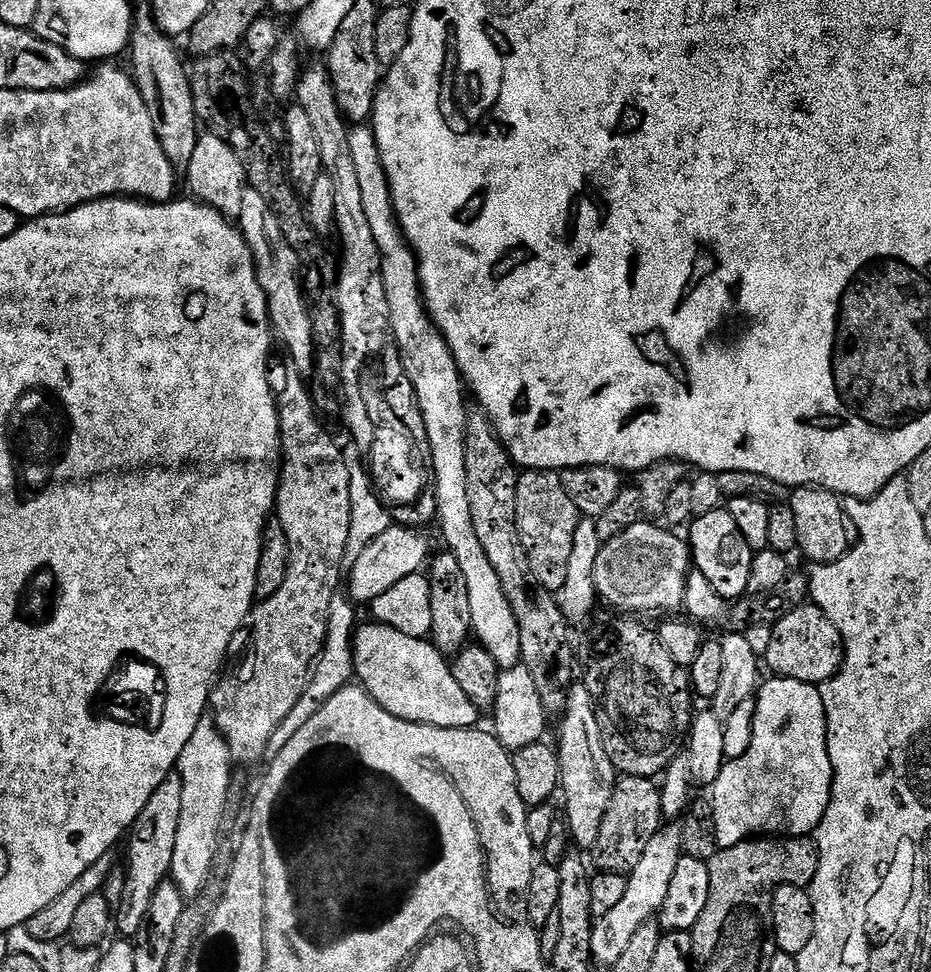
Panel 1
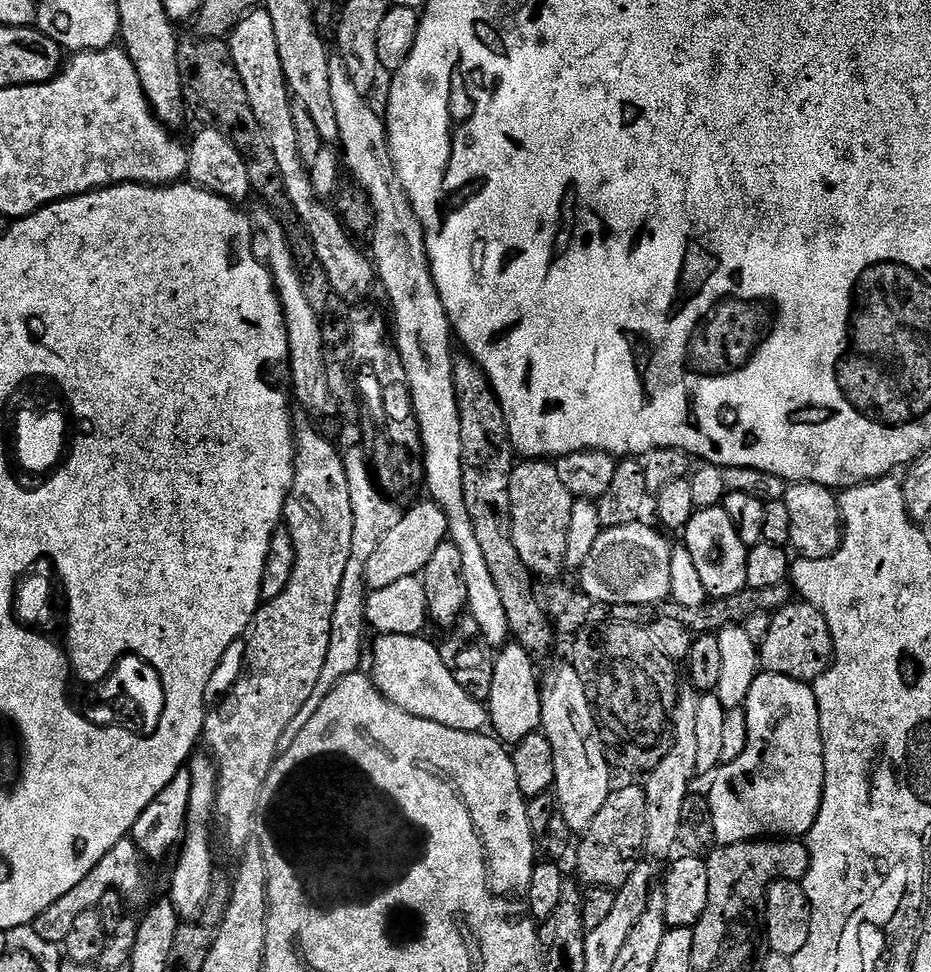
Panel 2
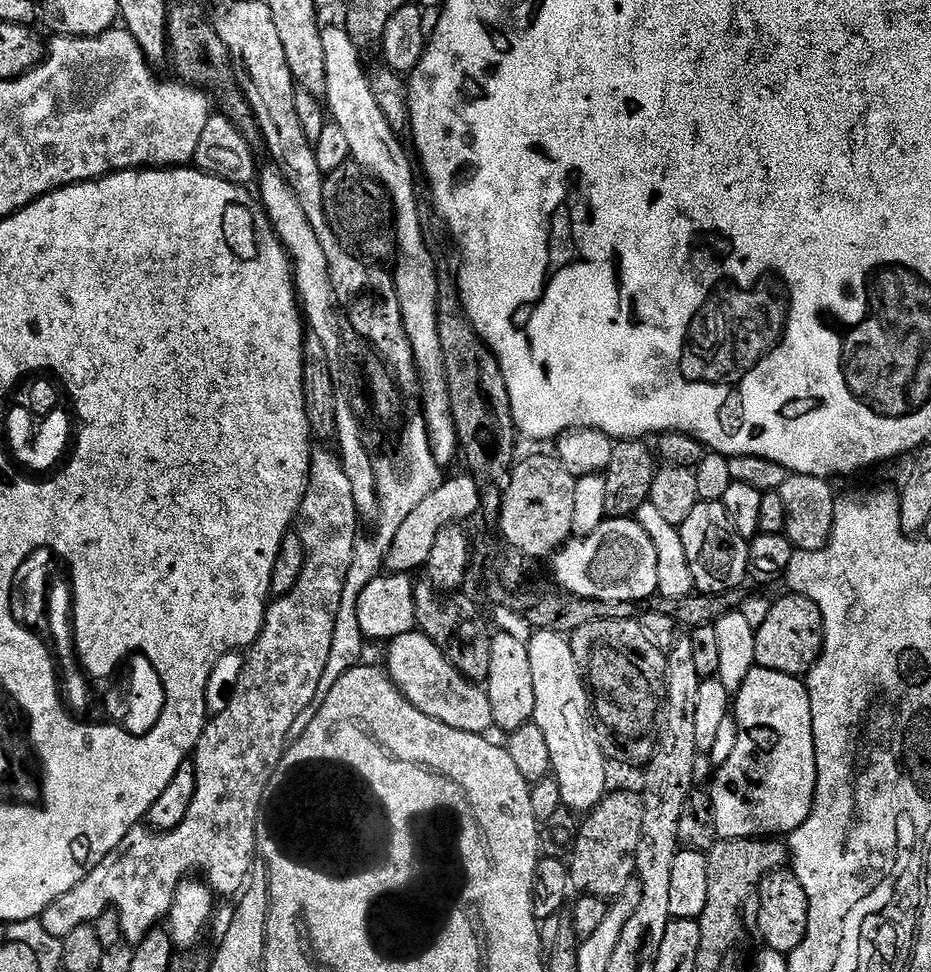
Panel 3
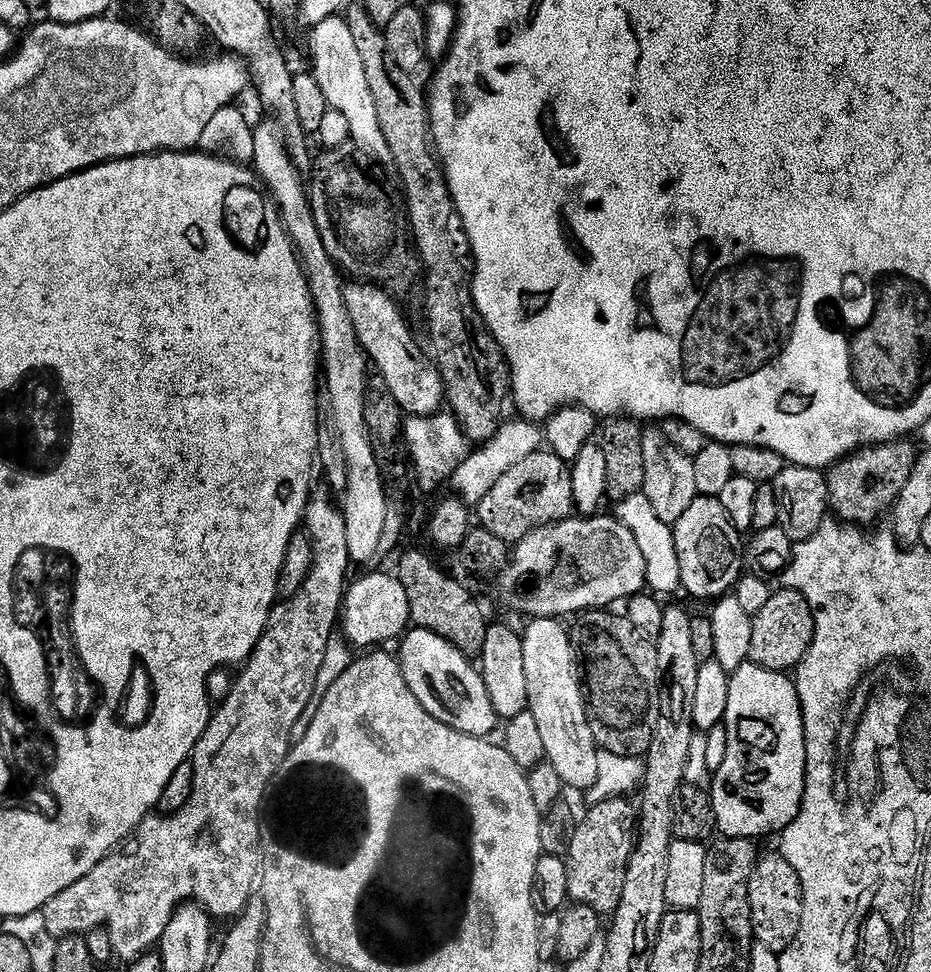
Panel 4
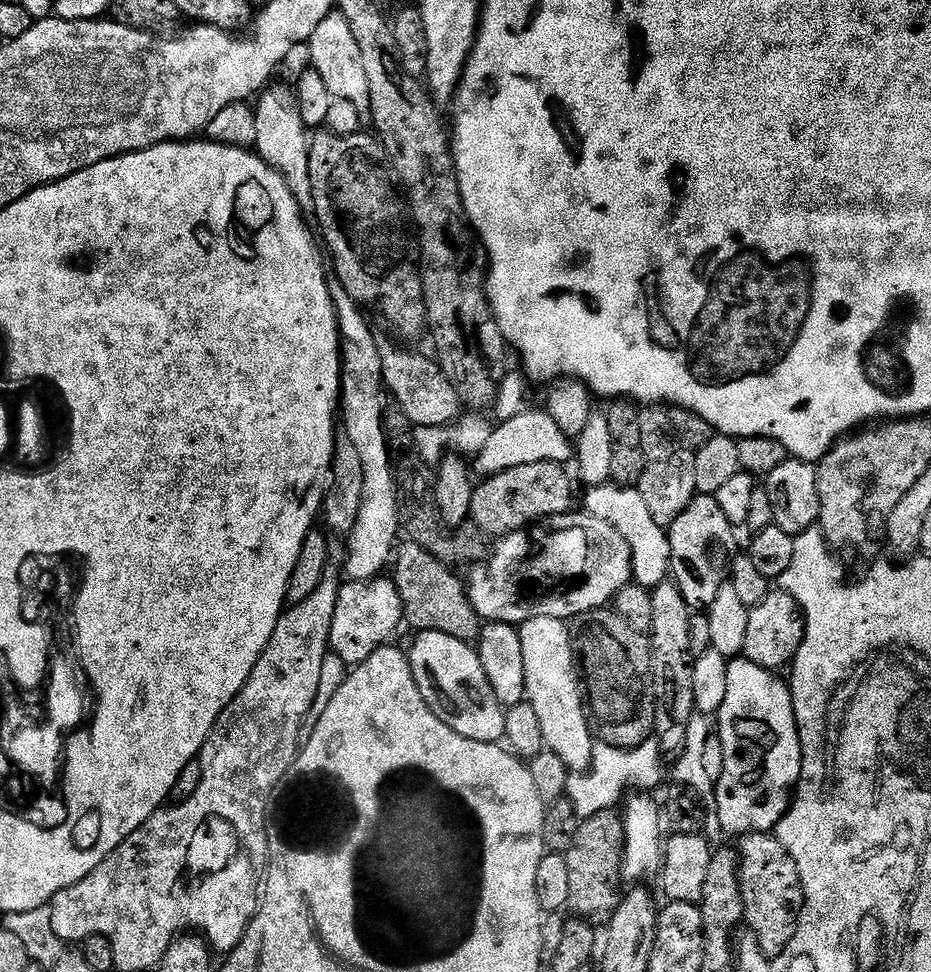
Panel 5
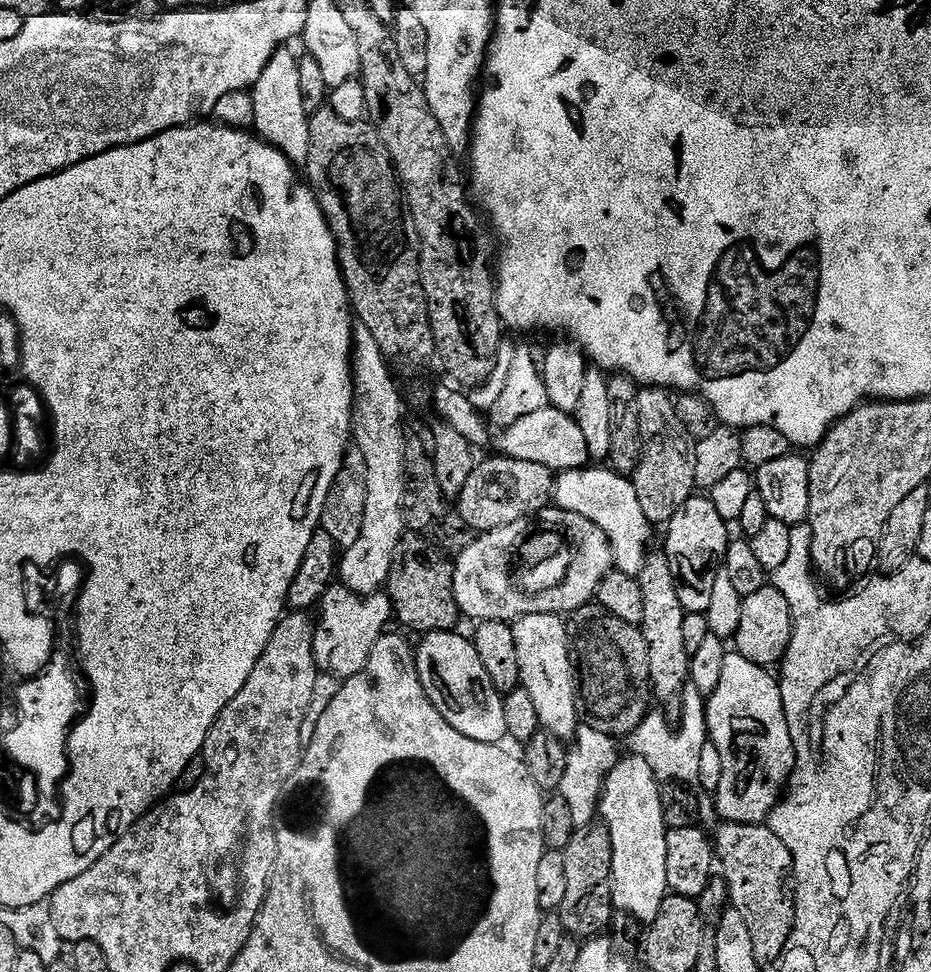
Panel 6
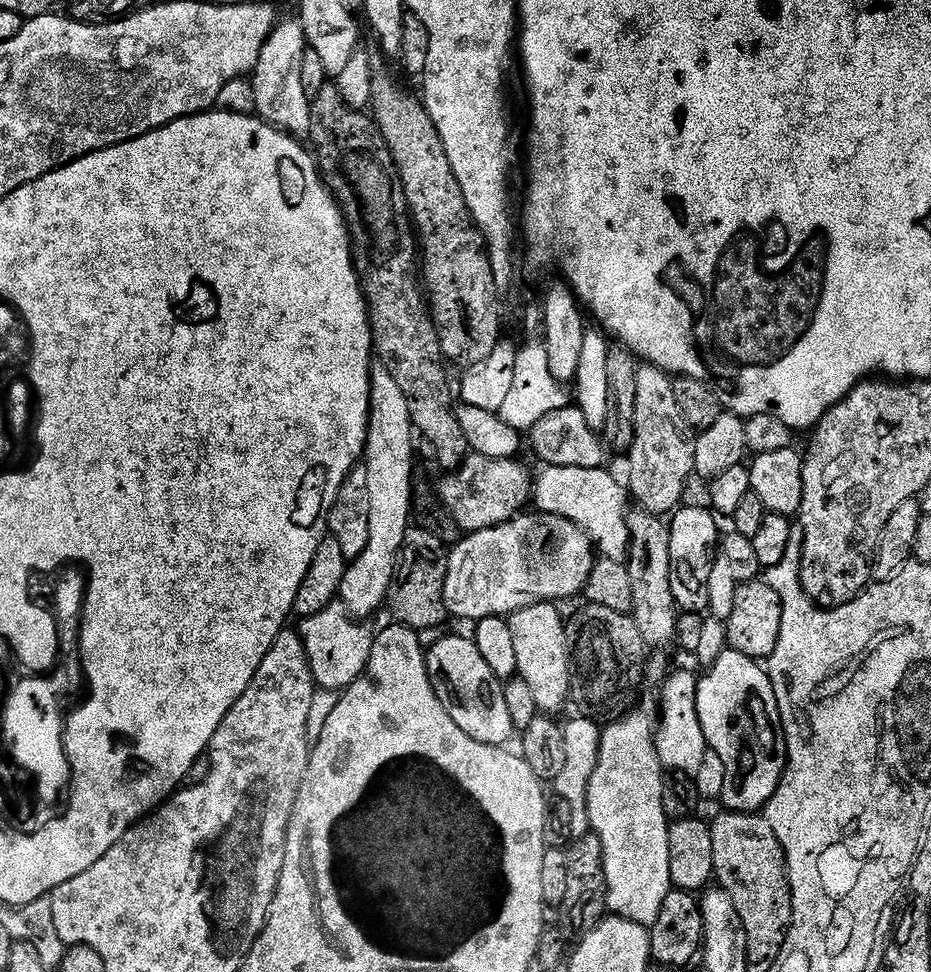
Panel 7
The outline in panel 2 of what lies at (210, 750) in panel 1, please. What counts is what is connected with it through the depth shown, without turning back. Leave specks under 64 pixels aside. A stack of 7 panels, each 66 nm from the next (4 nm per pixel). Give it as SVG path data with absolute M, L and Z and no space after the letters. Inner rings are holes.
M193 755L186 765L192 779L188 826L184 830L184 838L178 848L180 857L176 860L176 869L172 872L172 885L168 888L169 893L167 892L174 910L184 922L195 921L196 917L202 914L204 903L210 898L212 879L217 870L217 865L212 864L212 820L217 819L216 794L220 790L220 773L211 755L200 755Z

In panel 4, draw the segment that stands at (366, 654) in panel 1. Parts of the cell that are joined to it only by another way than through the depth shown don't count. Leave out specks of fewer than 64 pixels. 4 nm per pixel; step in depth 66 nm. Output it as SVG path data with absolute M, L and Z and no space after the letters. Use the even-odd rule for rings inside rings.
M413 627L405 632L398 647L400 647L400 652L398 651L400 669L406 678L406 686L410 686L414 698L422 702L422 706L431 716L438 718L438 722L450 726L451 729L470 734L471 737L485 739L493 735L496 726L499 727L500 719L494 710L490 694L487 693L485 680L469 657L461 654L452 643L446 642L446 638L438 638L438 634L425 628Z

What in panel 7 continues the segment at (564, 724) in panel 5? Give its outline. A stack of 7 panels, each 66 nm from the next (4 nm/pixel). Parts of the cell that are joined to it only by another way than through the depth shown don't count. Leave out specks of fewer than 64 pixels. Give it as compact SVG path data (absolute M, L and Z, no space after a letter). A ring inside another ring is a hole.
M555 603L531 604L507 617L508 625L514 637L514 647L518 654L518 675L524 679L534 693L534 702L538 702L540 712L560 714L570 700L572 675L569 666L572 657L566 638L566 620L560 617Z

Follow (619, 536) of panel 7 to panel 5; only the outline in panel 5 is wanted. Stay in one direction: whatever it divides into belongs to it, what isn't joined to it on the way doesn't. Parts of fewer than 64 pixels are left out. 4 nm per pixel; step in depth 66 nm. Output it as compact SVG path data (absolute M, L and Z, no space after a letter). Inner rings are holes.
M609 482L589 487L587 491L583 511L602 522L610 522L610 526L614 526L614 530L618 530L618 534L626 538L632 555L633 581L649 590L665 583L669 579L672 566L668 533L665 525L654 522L639 487L621 487L619 484Z

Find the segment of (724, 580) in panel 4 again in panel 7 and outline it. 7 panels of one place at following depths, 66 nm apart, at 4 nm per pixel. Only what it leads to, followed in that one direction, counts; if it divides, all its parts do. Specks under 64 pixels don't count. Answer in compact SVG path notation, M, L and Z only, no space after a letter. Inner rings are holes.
M688 507L677 508L670 520L668 530L670 534L670 590L674 590L677 609L704 614L708 612L710 570L714 553L718 548L718 536L716 540L717 517L711 507Z

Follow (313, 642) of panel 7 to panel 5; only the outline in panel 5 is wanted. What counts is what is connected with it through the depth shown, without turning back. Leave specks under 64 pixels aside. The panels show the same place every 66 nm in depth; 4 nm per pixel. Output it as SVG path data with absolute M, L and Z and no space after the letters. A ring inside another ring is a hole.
M377 578L344 582L337 594L328 642L331 651L338 658L342 658L344 664L355 666L366 662L366 658L370 658L374 650L385 647L391 641L388 639L399 630L400 624L402 628L404 623L404 607L395 580Z

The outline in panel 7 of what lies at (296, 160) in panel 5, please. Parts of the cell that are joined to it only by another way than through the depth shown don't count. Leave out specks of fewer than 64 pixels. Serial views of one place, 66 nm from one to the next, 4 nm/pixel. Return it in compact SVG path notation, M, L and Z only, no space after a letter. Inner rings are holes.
M281 19L262 46L262 54L250 79L254 86L255 115L290 136L310 137L310 106L312 101L302 86L302 58L306 41L299 19Z

